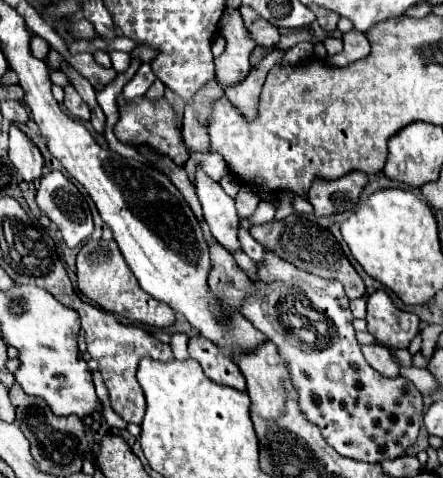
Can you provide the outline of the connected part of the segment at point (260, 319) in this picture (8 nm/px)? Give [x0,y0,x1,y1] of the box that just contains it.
[240,250,424,462]

